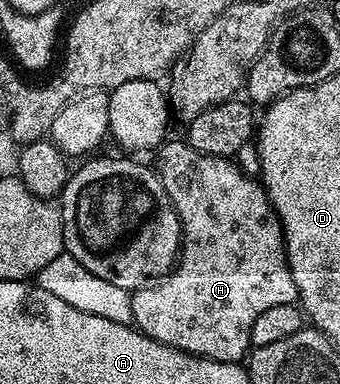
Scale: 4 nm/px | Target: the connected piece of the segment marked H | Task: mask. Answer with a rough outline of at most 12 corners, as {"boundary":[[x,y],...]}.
{"boundary":[[165,141],[171,271],[131,325],[243,363],[254,320],[297,301],[268,193]]}

